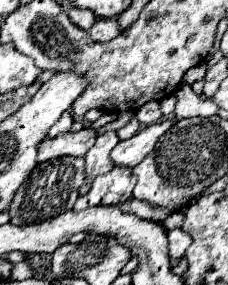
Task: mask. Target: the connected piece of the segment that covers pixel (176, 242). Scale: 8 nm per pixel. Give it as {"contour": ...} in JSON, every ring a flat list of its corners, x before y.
{"contour":[[176,228,176,230,168,230,168,242,170,242,170,256,182,258,188,246,192,244,192,236,186,230]]}

